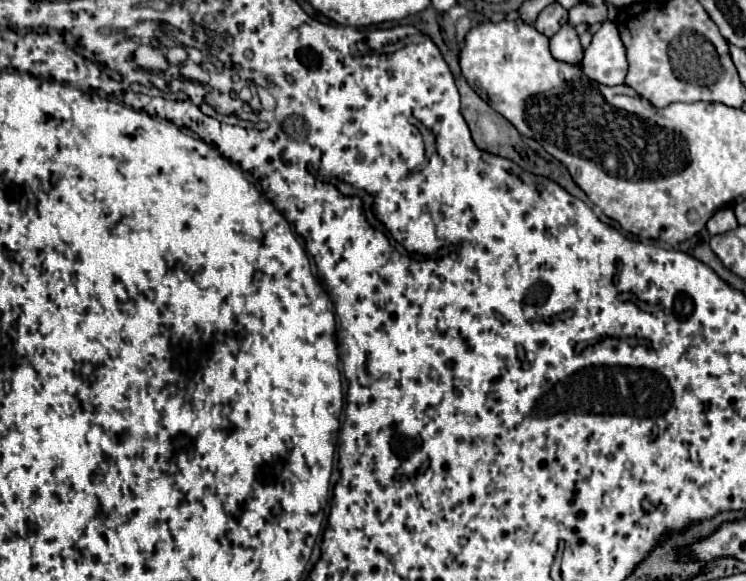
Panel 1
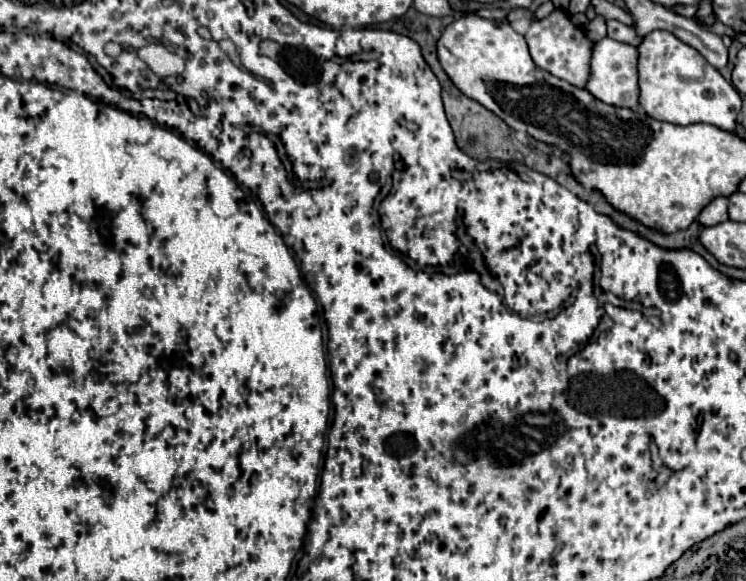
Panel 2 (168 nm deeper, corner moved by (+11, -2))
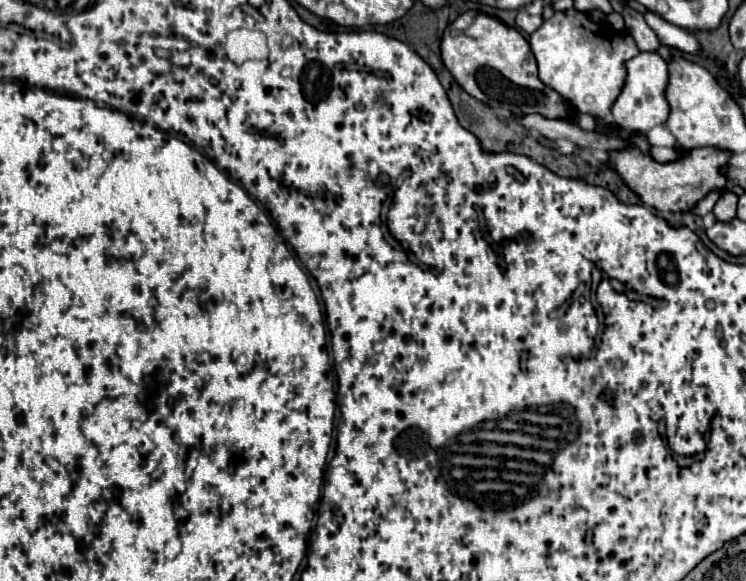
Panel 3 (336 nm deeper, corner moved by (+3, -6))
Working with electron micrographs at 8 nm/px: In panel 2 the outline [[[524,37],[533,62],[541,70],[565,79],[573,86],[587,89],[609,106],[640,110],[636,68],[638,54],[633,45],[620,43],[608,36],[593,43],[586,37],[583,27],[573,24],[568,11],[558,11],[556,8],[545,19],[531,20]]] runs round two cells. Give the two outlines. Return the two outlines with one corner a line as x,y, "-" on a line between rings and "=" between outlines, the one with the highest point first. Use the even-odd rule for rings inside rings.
554,8
554,11
545,19
531,20
529,30
524,37
537,67
549,71
550,75
565,79
565,82
571,83
573,86
586,87
594,43
586,37
583,27
573,24
568,11
558,11
=
603,37
592,46
589,61
589,78
586,82
587,91
609,106
640,110
638,100
637,49
633,45
620,43
611,37

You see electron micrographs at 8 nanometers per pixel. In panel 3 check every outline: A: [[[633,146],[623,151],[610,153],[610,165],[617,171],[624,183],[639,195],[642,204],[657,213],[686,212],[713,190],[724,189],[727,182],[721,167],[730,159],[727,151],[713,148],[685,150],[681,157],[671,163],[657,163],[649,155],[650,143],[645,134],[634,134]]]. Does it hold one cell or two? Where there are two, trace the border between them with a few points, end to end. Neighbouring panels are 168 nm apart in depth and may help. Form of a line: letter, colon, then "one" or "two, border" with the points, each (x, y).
A: one

